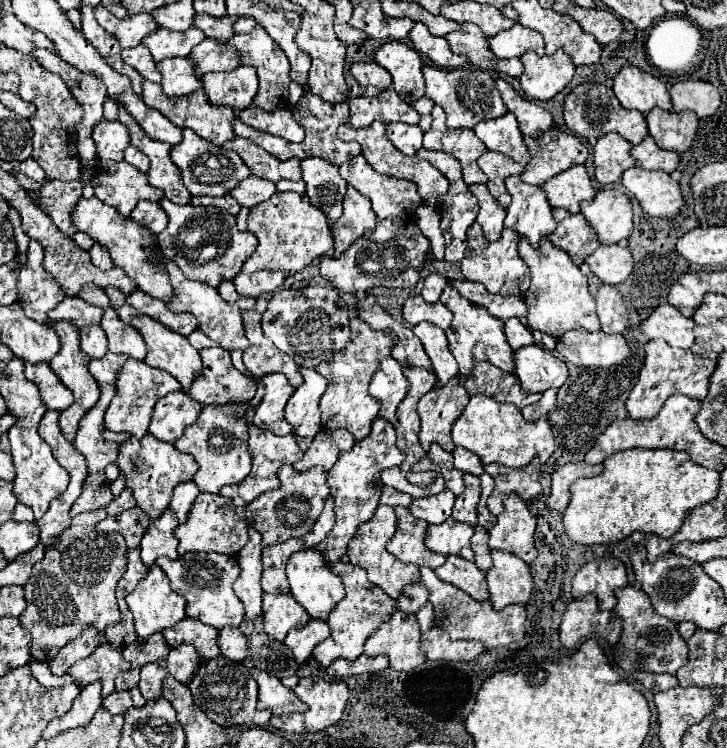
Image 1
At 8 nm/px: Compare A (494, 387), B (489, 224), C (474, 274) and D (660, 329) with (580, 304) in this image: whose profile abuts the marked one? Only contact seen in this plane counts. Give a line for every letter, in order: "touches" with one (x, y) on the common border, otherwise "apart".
A: apart
B: apart
C: touches (525, 264)
D: apart

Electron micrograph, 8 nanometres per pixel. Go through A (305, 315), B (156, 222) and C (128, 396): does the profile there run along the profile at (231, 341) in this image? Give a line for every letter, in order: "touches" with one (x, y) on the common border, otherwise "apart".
A: apart
B: apart
C: apart

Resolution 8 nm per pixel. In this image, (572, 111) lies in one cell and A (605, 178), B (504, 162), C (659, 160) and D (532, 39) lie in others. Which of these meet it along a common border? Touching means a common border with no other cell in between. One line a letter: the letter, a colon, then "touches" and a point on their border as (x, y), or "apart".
A: touches (615, 132)
B: apart
C: touches (641, 141)
D: apart

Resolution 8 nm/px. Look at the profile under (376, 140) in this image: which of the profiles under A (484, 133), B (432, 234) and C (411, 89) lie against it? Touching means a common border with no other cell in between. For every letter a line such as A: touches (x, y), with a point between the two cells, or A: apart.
A: apart
B: touches (431, 204)
C: apart

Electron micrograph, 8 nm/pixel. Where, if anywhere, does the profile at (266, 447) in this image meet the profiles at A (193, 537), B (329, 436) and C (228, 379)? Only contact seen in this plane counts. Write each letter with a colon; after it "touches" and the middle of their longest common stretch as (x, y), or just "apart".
A: touches (233, 506)
B: touches (299, 459)
C: apart

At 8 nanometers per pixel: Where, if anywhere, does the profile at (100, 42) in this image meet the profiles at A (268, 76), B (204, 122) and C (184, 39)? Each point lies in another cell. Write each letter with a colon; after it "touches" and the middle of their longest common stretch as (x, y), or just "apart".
A: apart
B: touches (141, 87)
C: apart

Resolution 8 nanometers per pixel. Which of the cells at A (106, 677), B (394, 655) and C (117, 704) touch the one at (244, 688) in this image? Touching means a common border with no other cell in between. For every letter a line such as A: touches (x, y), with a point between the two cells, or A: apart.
A: apart
B: apart
C: apart

